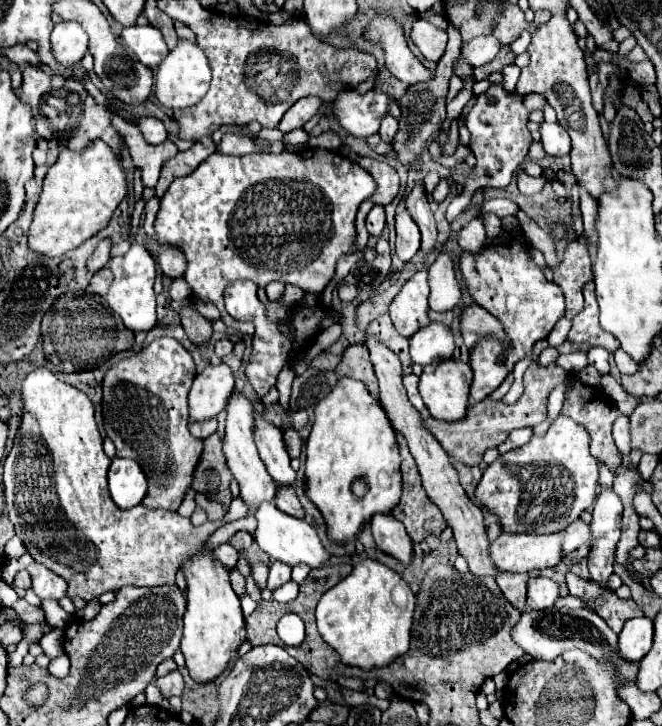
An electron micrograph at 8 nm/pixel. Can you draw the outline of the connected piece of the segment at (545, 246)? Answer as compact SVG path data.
M520 210L516 217L528 244L532 248L540 250L545 257L548 267L554 269L559 264L559 259L556 254L553 238L523 211Z

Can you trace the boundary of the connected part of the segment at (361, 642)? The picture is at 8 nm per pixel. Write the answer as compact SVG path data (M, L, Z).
M364 559L356 565L346 579L324 593L316 607L322 639L338 651L344 665L360 667L364 671L386 667L408 651L412 613L414 593L408 583L374 559Z

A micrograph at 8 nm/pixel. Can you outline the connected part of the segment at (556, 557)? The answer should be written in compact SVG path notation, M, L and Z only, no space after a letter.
M502 533L488 545L494 567L502 573L540 573L560 563L560 543L564 533L556 535L512 535Z

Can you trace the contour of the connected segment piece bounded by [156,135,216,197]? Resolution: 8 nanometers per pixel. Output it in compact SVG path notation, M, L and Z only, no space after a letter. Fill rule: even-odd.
M210 135L202 137L200 141L196 141L190 149L178 151L176 157L172 157L172 159L168 159L168 161L164 163L162 173L160 173L160 181L158 181L158 185L156 185L156 195L162 197L162 195L168 191L170 183L172 183L176 177L186 177L186 175L190 175L190 173L192 173L208 155L212 155L214 151L216 151L216 143L212 141Z

